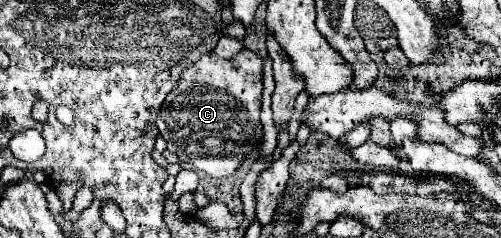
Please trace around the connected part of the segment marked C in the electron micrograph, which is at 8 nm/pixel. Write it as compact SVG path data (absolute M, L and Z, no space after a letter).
M242 49L232 59L208 53L184 69L178 87L168 93L156 123L168 143L168 151L178 155L182 169L202 171L208 177L222 179L234 175L248 157L256 157L254 149L262 149L260 95L262 57L250 49Z

